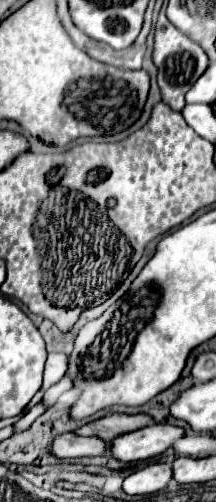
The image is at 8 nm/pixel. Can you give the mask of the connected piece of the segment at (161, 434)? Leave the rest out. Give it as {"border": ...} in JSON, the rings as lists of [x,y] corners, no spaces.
{"border":[[[151,424],[141,430],[117,436],[111,442],[111,454],[123,462],[139,462],[163,454],[185,434],[183,428],[173,424]]]}

